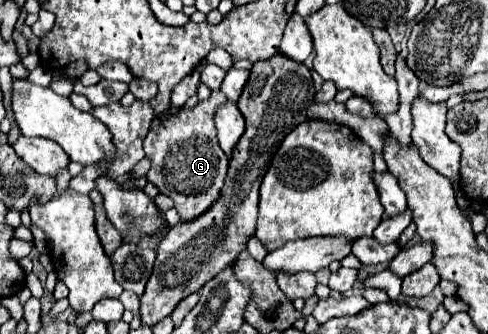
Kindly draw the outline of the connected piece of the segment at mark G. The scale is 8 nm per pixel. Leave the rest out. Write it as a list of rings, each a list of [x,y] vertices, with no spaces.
[[[213,91],[207,101],[199,101],[193,109],[173,107],[165,115],[157,115],[143,141],[145,155],[153,161],[147,179],[157,185],[163,195],[175,201],[181,221],[201,217],[221,195],[229,161],[217,143],[215,111],[227,103],[221,91]]]

